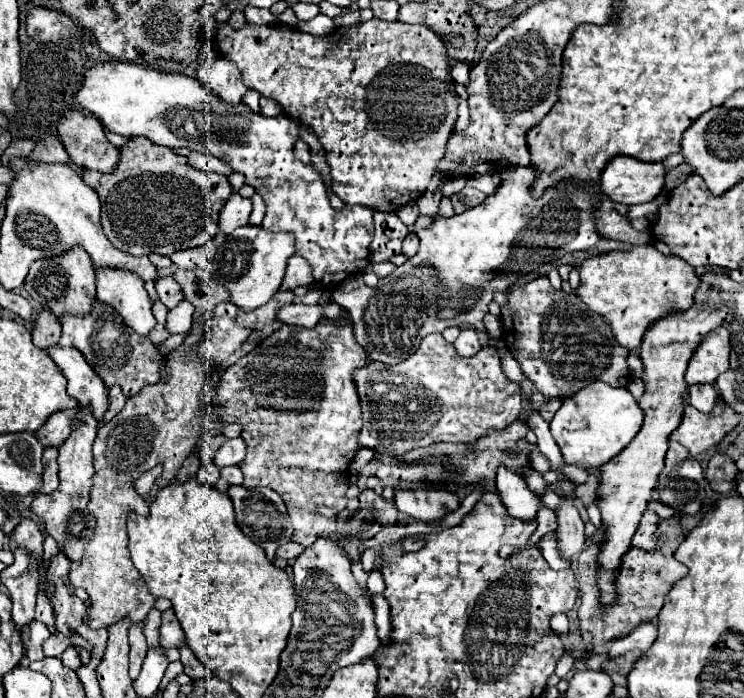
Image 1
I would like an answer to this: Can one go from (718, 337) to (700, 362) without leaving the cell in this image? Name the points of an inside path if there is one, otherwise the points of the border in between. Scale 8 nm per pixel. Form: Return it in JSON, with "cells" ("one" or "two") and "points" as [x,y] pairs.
{"cells":"one","points":[[711,359]]}

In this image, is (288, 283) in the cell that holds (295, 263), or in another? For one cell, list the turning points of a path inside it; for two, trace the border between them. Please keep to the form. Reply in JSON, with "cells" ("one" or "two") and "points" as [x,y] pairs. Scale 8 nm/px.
{"cells":"one","points":[[289,273]]}

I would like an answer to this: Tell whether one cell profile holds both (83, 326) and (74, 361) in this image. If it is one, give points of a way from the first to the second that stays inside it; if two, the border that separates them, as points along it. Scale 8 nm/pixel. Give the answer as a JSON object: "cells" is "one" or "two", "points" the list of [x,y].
{"cells":"two","points":[[58,344],[73,346],[75,349],[78,349],[83,354],[83,357],[85,357],[85,361],[103,379],[106,386]]}

